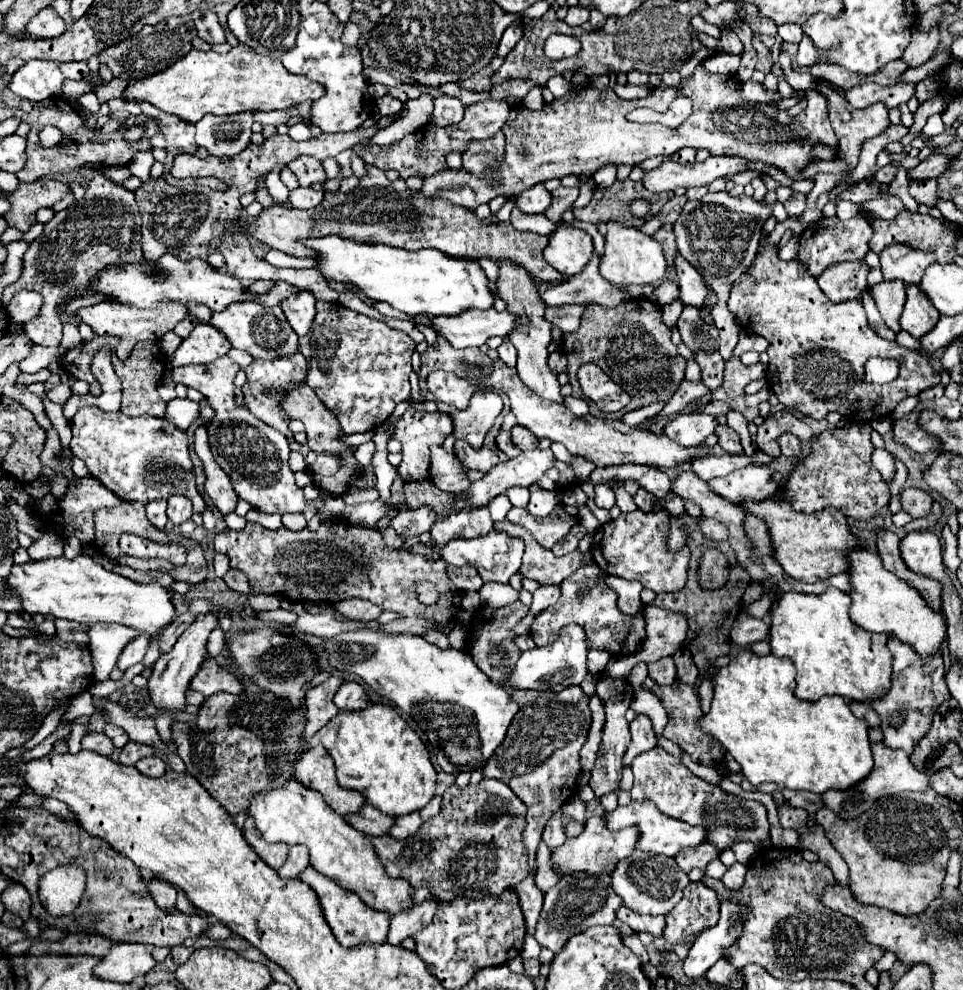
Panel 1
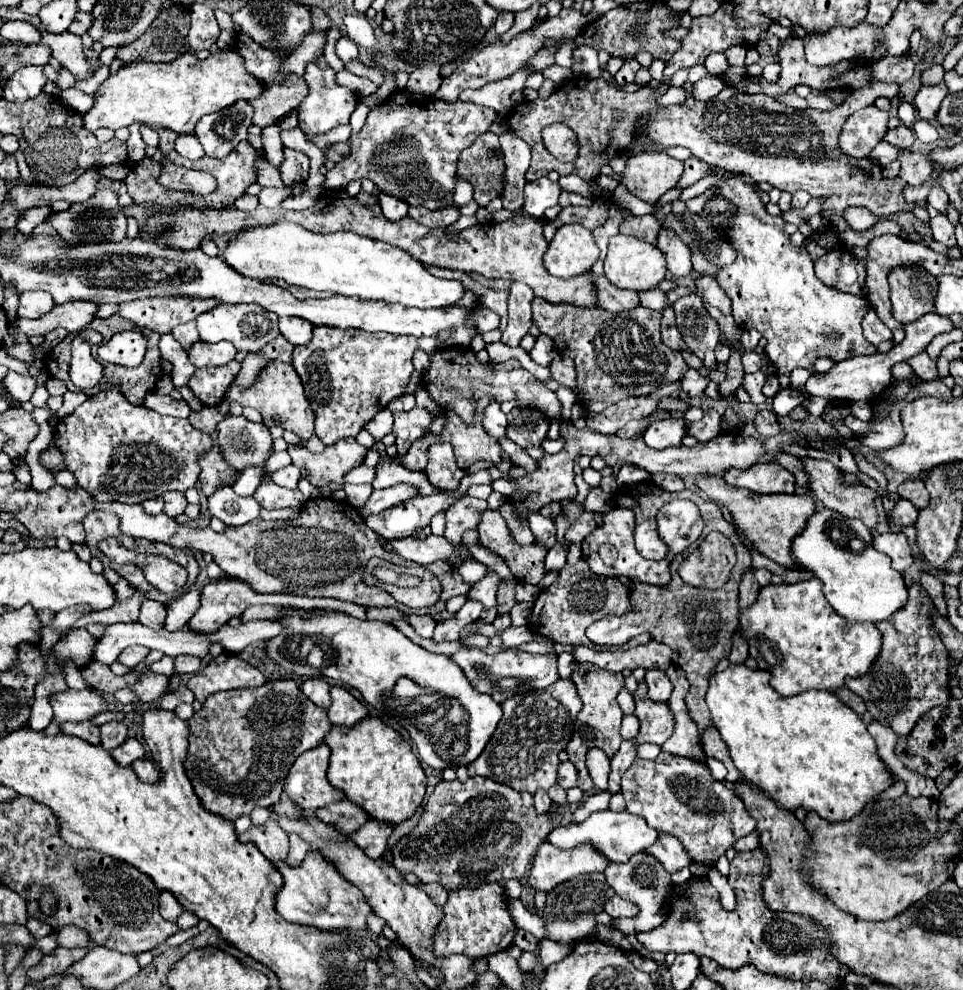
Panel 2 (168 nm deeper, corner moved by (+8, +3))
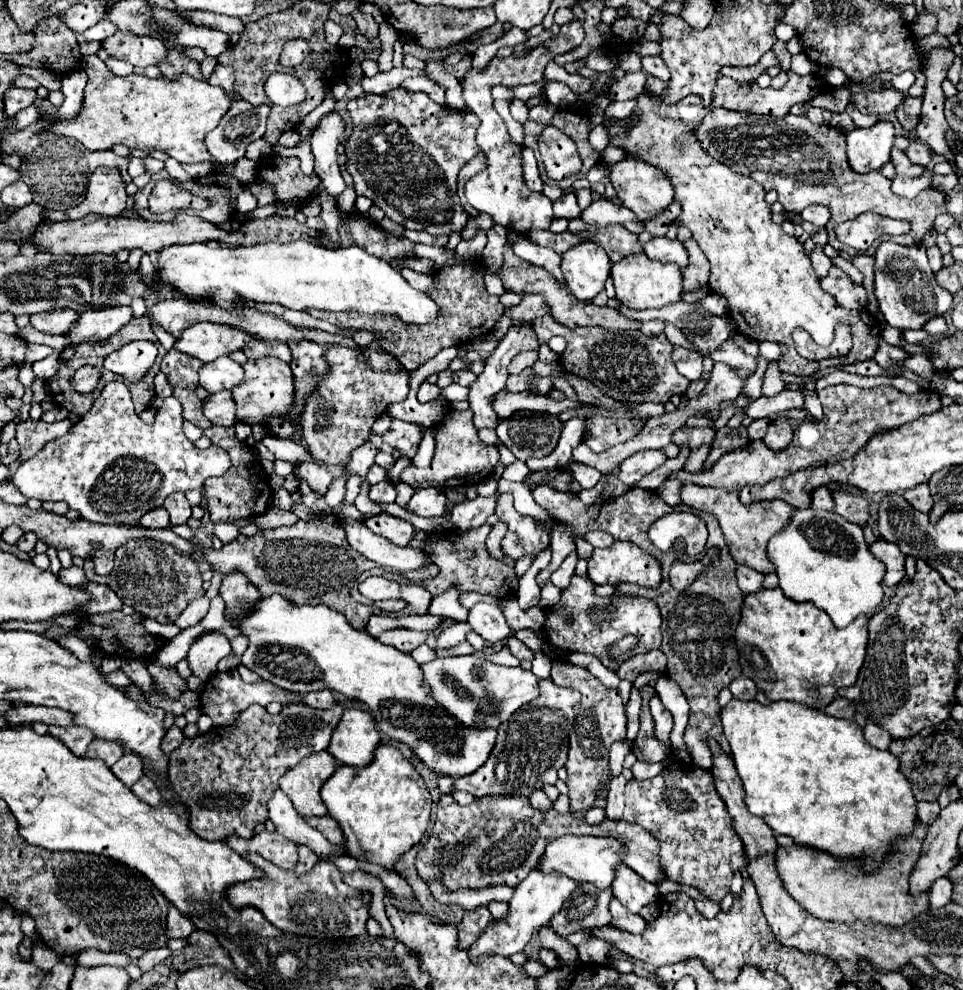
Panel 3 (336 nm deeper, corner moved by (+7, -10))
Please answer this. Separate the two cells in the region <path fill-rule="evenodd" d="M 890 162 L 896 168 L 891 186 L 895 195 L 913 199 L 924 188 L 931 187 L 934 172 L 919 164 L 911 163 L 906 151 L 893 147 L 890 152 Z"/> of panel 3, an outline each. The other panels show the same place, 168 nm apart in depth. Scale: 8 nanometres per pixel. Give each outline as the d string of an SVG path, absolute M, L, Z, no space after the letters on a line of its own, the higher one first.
M893 147L890 152L890 162L896 168L896 175L916 178L923 175L925 167L919 164L911 163L906 151Z
M925 169L923 175L917 176L916 178L895 175L895 178L892 178L892 191L894 191L897 196L913 199L917 197L924 188L931 187L933 175L934 172L927 169Z

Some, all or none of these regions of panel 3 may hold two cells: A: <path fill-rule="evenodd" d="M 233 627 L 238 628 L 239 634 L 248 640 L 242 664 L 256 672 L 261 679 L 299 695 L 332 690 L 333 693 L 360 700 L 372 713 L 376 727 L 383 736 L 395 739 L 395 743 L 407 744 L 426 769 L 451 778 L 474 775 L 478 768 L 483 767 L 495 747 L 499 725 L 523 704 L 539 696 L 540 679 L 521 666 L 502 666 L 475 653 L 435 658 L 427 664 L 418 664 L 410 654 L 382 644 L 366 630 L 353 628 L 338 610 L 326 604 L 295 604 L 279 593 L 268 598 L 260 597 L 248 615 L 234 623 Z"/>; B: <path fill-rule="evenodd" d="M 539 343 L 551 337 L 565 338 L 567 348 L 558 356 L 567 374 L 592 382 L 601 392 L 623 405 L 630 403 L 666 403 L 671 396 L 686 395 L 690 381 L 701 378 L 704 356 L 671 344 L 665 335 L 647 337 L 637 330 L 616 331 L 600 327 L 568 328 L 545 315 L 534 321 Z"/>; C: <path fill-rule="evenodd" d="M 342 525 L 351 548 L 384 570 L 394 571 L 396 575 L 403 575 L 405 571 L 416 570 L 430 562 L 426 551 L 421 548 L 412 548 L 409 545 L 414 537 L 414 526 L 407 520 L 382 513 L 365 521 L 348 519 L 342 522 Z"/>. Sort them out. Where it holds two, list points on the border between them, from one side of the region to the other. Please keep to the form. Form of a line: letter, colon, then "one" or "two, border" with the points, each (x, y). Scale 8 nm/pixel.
A: two, border (420, 664), (422, 684), (427, 692), (460, 725), (497, 729)
B: two, border (674, 345), (671, 356), (675, 367), (690, 380)
C: two, border (364, 521), (374, 532), (383, 535), (392, 543), (401, 546), (408, 545)

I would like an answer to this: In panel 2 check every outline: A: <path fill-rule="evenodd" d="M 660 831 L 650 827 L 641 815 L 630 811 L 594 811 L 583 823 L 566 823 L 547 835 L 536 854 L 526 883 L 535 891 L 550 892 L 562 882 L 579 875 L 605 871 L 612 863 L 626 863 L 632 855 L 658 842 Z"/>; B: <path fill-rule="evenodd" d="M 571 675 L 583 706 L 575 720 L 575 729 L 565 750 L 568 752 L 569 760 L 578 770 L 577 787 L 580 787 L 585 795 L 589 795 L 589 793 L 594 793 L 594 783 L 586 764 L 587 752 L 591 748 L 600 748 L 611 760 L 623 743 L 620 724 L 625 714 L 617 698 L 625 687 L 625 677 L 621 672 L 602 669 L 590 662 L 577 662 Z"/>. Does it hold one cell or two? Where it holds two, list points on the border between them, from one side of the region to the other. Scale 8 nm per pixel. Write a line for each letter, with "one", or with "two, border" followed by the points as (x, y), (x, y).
A: two, border (546, 839), (563, 849), (568, 849), (581, 842), (588, 841), (611, 861)
B: one

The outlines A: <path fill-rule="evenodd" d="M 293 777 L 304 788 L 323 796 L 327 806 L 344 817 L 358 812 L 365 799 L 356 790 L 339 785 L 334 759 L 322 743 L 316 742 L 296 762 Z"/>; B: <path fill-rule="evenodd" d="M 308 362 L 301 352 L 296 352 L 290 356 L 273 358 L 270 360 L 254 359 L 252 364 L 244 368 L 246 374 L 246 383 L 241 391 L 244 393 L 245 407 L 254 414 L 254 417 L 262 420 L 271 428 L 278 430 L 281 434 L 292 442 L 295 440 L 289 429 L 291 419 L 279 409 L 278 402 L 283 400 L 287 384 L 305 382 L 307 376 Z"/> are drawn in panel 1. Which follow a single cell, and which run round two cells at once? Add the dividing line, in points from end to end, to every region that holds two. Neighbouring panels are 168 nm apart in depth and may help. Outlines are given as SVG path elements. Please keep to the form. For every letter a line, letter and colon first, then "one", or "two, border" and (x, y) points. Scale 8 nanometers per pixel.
A: one
B: one

